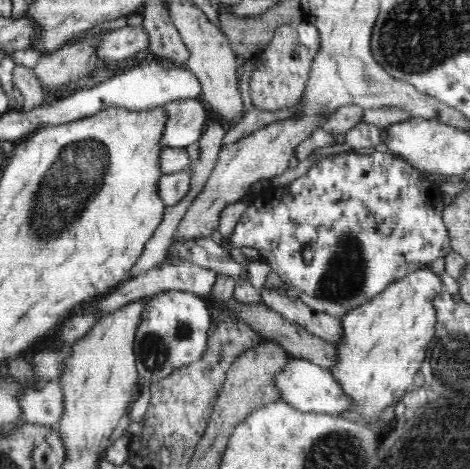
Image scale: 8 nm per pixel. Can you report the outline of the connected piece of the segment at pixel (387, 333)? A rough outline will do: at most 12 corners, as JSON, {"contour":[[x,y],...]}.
{"contour":[[428,267],[340,318],[329,371],[369,424],[413,387],[444,290]]}

